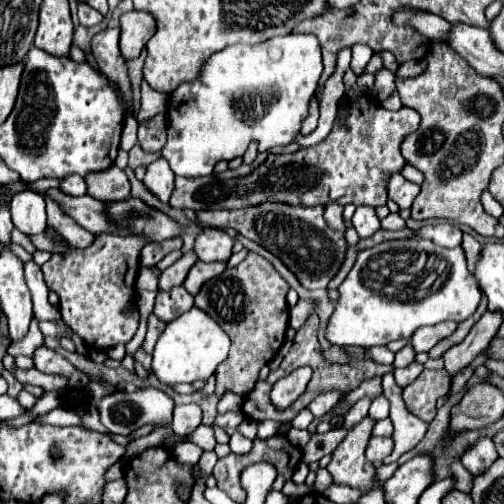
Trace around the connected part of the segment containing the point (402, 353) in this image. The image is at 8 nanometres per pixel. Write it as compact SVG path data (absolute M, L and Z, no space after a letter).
M410 344L403 347L400 351L395 353L394 367L404 368L414 361L415 351Z

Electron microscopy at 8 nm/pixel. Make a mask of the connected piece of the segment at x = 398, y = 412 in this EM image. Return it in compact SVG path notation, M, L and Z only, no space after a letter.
M392 374L382 376L382 388L384 388L384 396L390 400L390 418L394 424L394 432L392 432L394 450L384 460L384 464L390 464L390 462L396 462L404 452L412 450L422 440L422 436L426 434L428 422L420 420L406 408L402 400L402 388L394 382Z

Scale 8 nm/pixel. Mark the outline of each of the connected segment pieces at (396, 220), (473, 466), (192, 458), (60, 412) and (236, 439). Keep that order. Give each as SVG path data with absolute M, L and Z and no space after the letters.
M388 214L382 220L382 228L384 230L404 230L406 228L406 220L400 214Z
M478 438L476 444L466 448L462 454L462 464L470 474L480 474L484 472L494 460L498 458L494 442L490 438Z
M180 442L172 448L172 456L178 460L178 462L190 462L190 464L196 464L198 458L202 454L202 448L198 448L196 444L192 442Z
M56 408L48 414L42 414L42 416L36 416L34 418L36 424L56 424L56 426L82 426L80 418L72 412L72 410L64 410L64 408Z
M235 433L231 438L229 442L230 448L232 448L232 452L235 454L246 454L248 453L252 448L253 442L247 438L245 438L243 435L239 433Z

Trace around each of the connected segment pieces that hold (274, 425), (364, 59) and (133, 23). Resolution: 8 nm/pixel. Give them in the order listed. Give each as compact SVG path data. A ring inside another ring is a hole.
M266 420L266 422L260 422L258 424L258 436L256 438L270 438L270 436L276 436L278 434L278 430L282 430L282 422L272 422L272 420Z
M355 44L352 47L351 68L357 76L364 73L364 69L374 54L373 50L365 44Z
M126 12L120 16L120 52L126 60L138 58L146 42L156 32L156 22L146 12Z

